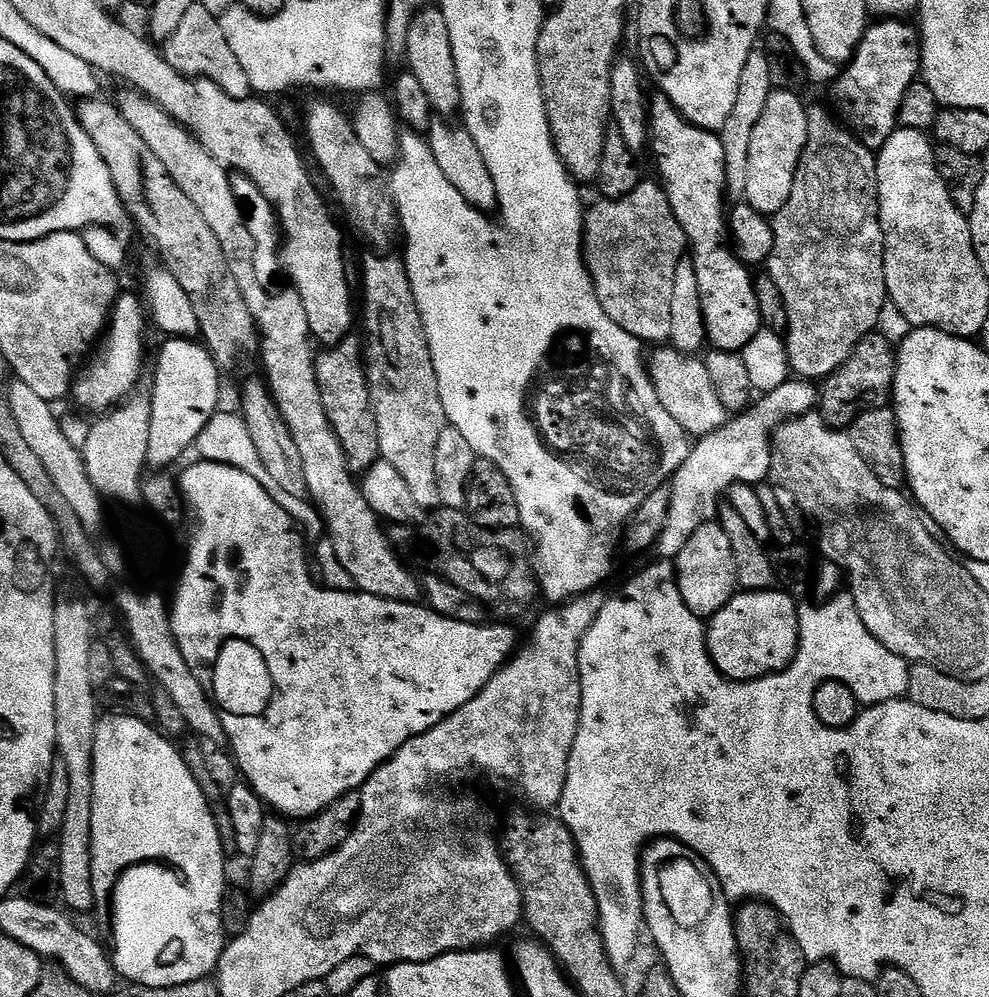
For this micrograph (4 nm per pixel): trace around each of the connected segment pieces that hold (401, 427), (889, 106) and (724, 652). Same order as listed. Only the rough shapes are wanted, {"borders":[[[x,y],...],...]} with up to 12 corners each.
{"borders":[[[399,255],[364,260],[366,371],[380,455],[441,507],[448,424]],[[869,25],[834,82],[841,121],[873,152],[922,68],[919,31]],[[784,590],[737,591],[706,624],[730,680],[784,671],[799,607]]]}

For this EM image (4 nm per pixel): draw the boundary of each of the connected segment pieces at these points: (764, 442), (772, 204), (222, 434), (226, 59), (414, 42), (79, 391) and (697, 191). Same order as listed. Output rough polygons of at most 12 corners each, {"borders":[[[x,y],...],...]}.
{"borders":[[[789,378],[699,437],[671,477],[655,551],[675,561],[729,488],[772,474],[772,433],[818,404]],[[773,90],[750,138],[743,199],[773,217],[790,202],[808,108]],[[217,411],[196,439],[201,461],[250,474],[309,541],[323,537],[307,499],[278,490],[243,415]],[[198,2],[163,41],[166,62],[214,82],[253,95],[218,17]],[[443,9],[409,21],[404,56],[433,111],[461,109]],[[117,295],[98,348],[100,388],[85,367],[74,397],[95,414],[132,396],[144,364],[141,297]],[[662,94],[650,152],[690,245],[707,343],[743,353],[762,325],[726,242],[726,153]]]}

